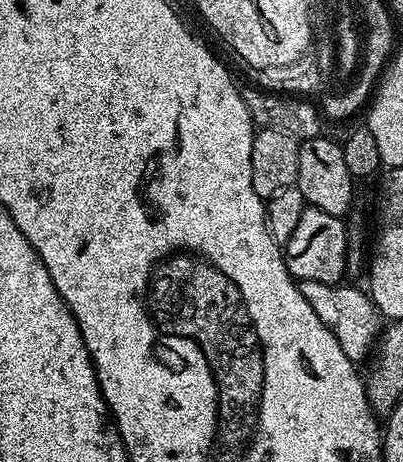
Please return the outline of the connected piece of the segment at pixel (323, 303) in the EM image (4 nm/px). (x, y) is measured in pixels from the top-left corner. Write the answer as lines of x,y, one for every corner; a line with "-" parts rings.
321,281
299,283
305,301
309,301
313,313
317,313
317,317
321,317
324,325
337,337
341,349
345,349
345,357
349,357
356,365
359,365
367,354
370,356
376,350
379,336
385,327
385,320
364,288
362,291
359,287
343,286

